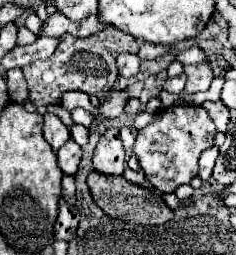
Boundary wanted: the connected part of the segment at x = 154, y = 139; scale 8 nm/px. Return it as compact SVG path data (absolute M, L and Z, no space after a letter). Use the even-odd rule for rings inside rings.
M172 105L160 111L154 123L136 131L134 155L154 189L160 193L174 193L180 185L190 183L198 175L200 153L214 145L214 133L216 127L204 107Z

